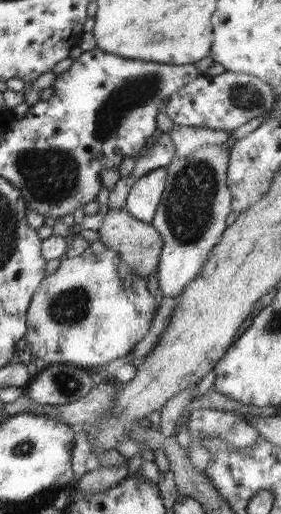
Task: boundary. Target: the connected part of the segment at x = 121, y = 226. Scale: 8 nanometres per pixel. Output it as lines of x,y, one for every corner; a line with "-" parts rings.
110,207
109,212
103,214
103,221
97,228
97,233
101,237
101,242
116,250
120,258
132,267
134,274
136,273
139,277
148,277
158,271
164,239
160,231
149,222
133,217
125,208

